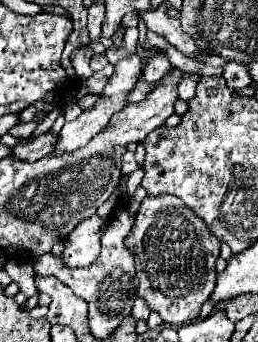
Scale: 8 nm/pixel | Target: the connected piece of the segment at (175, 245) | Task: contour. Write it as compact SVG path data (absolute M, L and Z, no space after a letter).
M147 196L137 212L127 246L135 254L139 298L143 298L145 304L169 326L199 320L201 306L209 300L215 288L215 260L219 258L221 248L221 242L207 224L175 196Z

